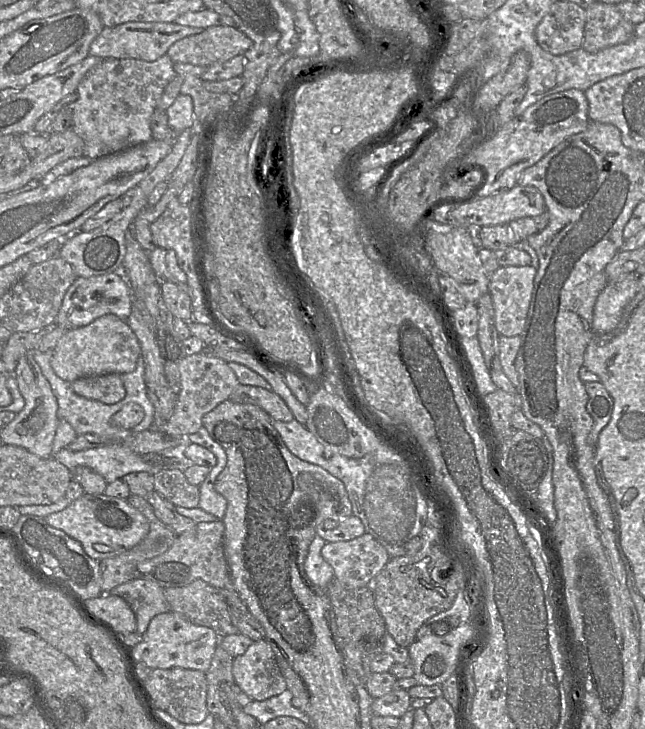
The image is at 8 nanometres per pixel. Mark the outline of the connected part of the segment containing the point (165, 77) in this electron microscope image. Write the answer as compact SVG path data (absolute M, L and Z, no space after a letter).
M167 54L155 61L108 58L94 66L78 84L78 99L64 107L72 114L72 129L84 141L84 156L96 160L152 140L151 116L175 74Z

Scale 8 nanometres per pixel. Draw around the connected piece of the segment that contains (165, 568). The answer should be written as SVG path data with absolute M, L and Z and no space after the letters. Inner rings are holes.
M222 520L196 523L195 530L177 536L166 552L139 563L136 569L136 578L154 581L163 588L183 587L195 580L202 580L213 587L223 589L230 583L223 535Z

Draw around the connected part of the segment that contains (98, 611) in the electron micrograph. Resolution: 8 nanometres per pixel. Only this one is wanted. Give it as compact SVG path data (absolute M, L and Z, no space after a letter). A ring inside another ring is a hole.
M102 592L100 596L85 601L90 611L110 622L123 634L135 632L135 614L122 597Z

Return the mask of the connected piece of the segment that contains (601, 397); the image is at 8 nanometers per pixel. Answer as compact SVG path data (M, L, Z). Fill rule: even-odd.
M600 381L586 382L585 390L587 393L587 410L592 417L592 430L589 433L589 442L591 446L595 447L595 452L596 452L596 445L599 441L600 434L602 433L602 430L608 425L611 419L611 415L613 413L613 398L611 397L608 390L605 388L604 384Z

